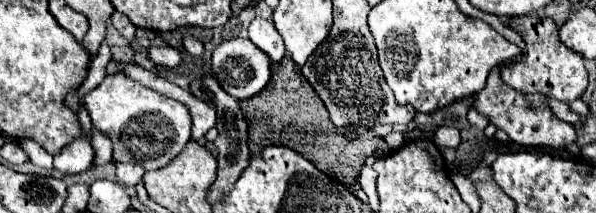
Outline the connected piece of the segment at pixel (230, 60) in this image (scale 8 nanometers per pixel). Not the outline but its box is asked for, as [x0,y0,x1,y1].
[212,38,270,100]

